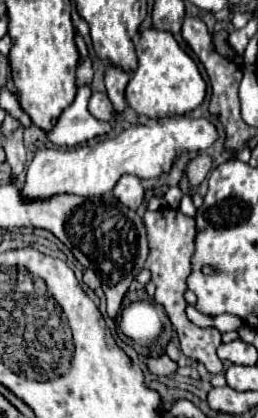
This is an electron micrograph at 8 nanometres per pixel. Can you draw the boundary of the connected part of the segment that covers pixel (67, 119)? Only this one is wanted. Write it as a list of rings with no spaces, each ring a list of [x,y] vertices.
[[[83,85],[77,91],[75,101],[57,119],[57,125],[51,131],[47,131],[49,141],[53,141],[55,145],[73,147],[79,143],[87,143],[89,139],[107,135],[111,131],[111,123],[99,121],[89,113],[87,109],[89,97],[91,97],[91,87]]]

